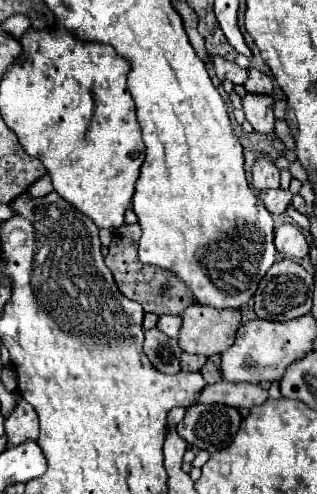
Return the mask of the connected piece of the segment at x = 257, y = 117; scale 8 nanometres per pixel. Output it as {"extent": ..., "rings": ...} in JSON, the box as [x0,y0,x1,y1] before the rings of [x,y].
{"extent":[242,94,274,134],"rings":[[[246,94],[242,98],[246,120],[252,124],[256,132],[268,134],[274,132],[274,98],[268,94]]]}

